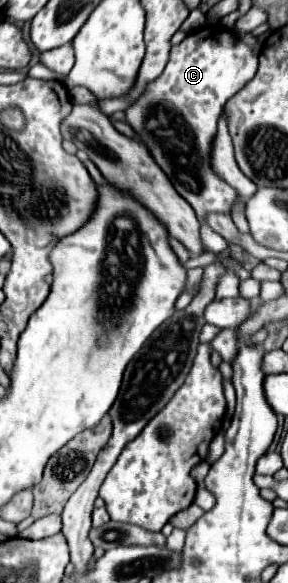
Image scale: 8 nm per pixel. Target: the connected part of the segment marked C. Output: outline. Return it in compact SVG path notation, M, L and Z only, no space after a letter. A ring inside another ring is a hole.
M221 25L215 27L203 27L199 31L189 33L179 45L171 47L171 57L165 67L165 71L151 81L143 95L125 111L127 123L133 127L137 139L149 149L151 157L157 161L157 165L163 169L163 173L169 177L173 183L175 191L195 209L201 221L201 243L207 251L223 251L227 247L227 241L211 231L203 223L203 215L209 211L231 211L231 205L237 197L237 191L225 183L211 167L211 149L213 149L213 139L217 135L217 119L225 107L225 103L247 83L253 79L257 71L257 55L245 45L235 39L235 35Z

